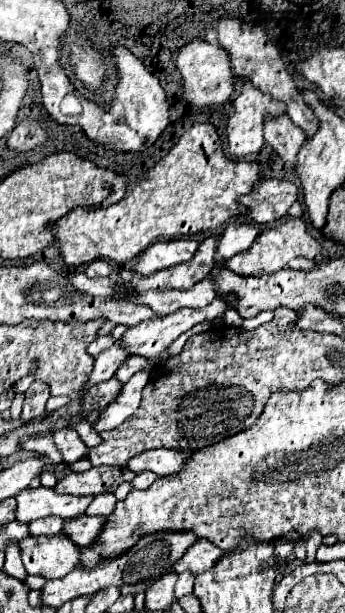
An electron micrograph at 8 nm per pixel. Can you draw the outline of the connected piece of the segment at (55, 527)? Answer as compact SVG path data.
M44 517L44 519L38 519L38 521L32 521L28 525L28 533L34 537L40 537L40 535L56 535L62 531L62 519L58 517Z

